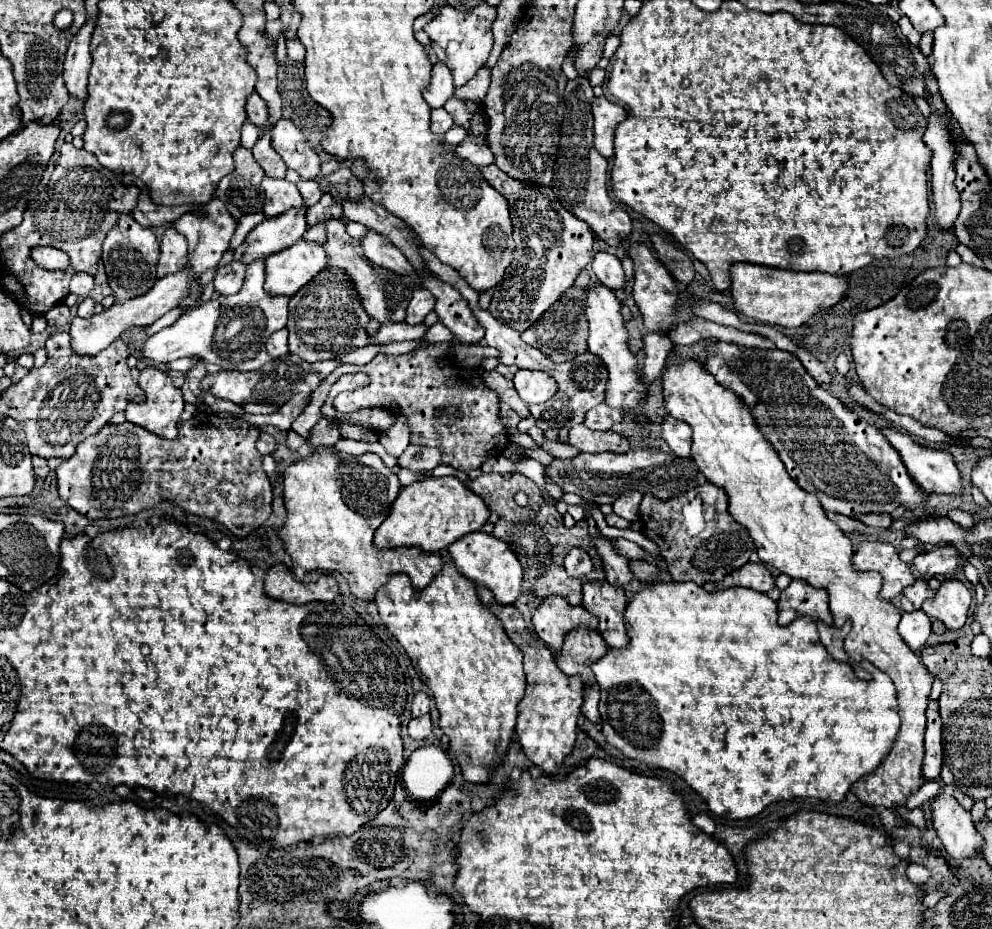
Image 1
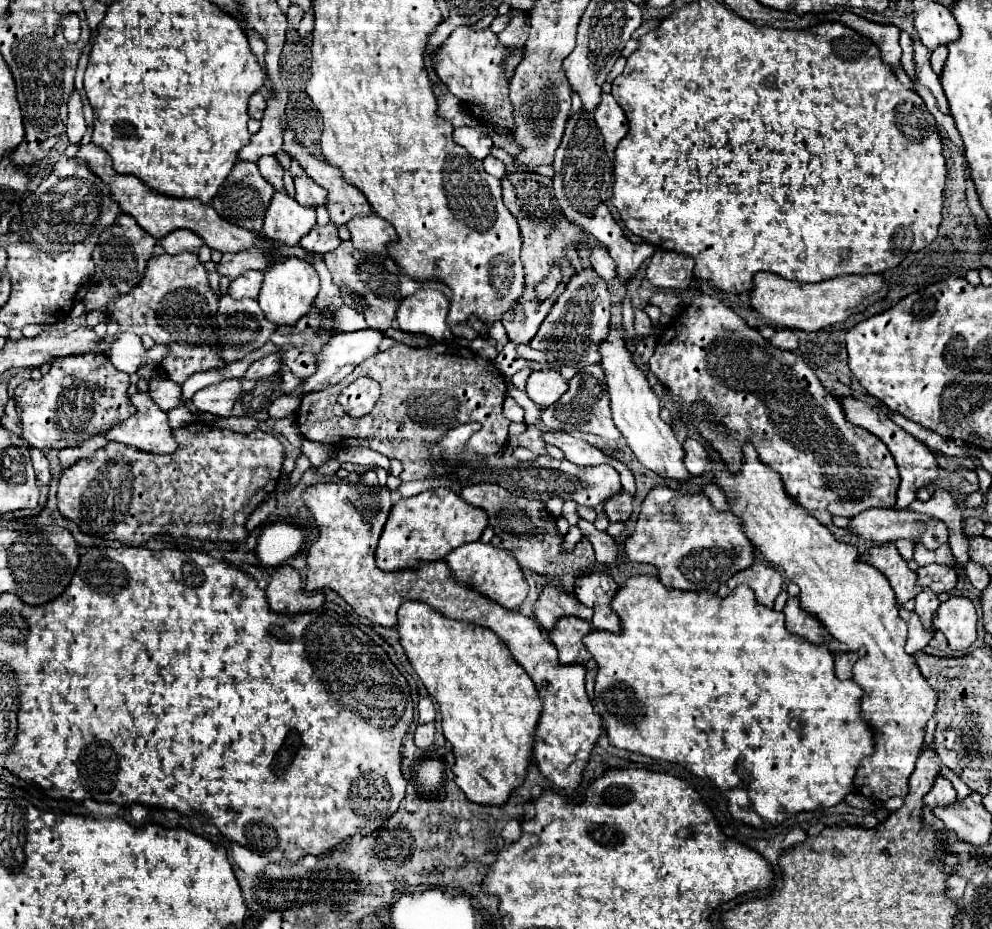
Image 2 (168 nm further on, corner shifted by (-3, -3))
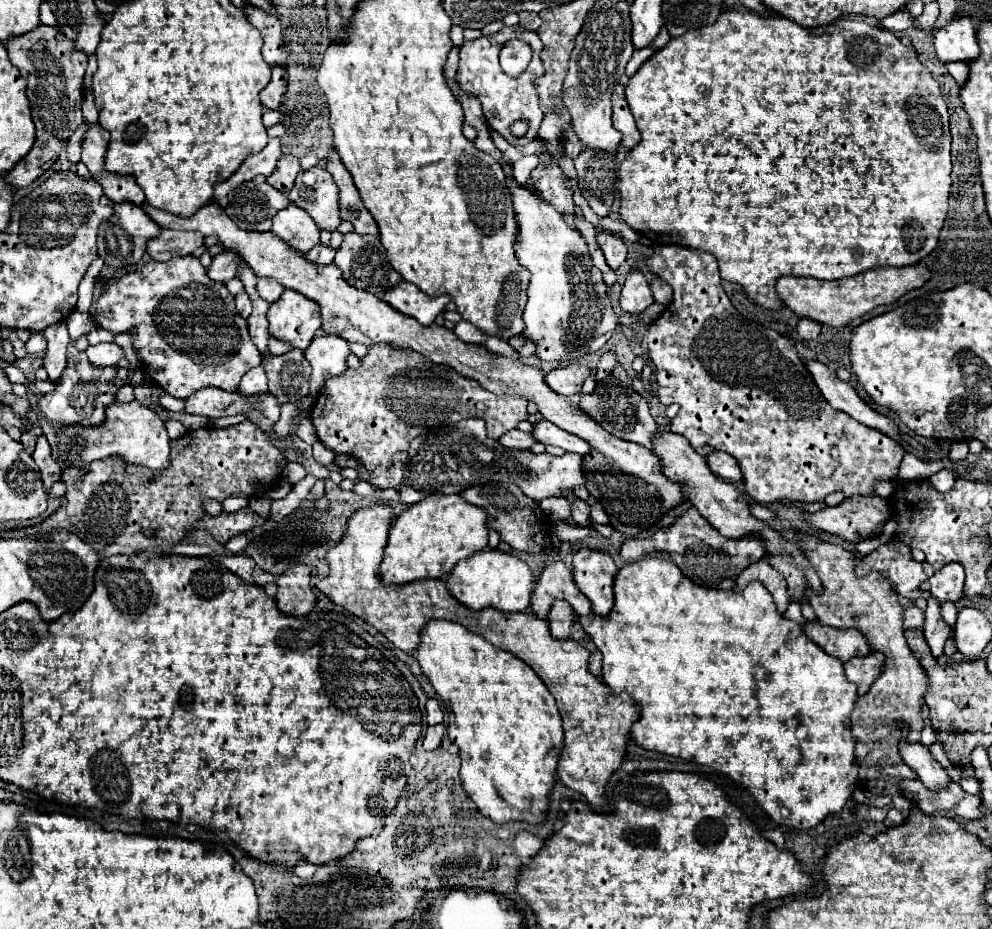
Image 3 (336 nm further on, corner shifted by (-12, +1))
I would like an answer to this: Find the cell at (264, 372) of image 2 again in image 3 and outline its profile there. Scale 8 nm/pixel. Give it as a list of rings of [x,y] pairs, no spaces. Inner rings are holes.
[[[259,365],[257,369],[251,369],[249,373],[245,373],[245,377],[241,379],[237,391],[239,391],[243,397],[261,397],[261,395],[269,393],[265,369]]]

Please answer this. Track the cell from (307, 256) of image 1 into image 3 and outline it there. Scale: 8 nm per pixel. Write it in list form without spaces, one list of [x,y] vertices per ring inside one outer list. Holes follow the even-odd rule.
[[[287,289],[279,301],[271,303],[267,311],[269,335],[305,351],[321,327],[317,305],[293,289]]]

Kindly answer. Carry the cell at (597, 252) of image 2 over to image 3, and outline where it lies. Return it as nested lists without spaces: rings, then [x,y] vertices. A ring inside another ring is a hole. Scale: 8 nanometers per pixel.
[[[601,231],[601,233],[597,235],[597,243],[599,243],[599,247],[603,249],[605,259],[607,259],[607,265],[609,265],[611,269],[617,269],[617,267],[627,259],[627,245],[623,243],[623,239],[615,237],[613,233]]]

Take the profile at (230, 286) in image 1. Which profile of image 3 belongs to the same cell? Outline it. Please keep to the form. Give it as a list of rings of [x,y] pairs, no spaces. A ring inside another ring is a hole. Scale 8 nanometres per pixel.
[[[259,279],[259,283],[257,283],[257,291],[259,291],[259,295],[265,299],[265,301],[269,301],[269,303],[273,303],[273,301],[277,301],[279,297],[281,297],[281,293],[285,291],[285,287],[279,283],[279,281],[275,281],[275,279]]]

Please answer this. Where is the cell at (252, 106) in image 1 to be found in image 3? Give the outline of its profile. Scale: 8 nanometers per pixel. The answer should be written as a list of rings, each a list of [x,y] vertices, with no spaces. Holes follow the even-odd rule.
[[[273,67],[273,77],[269,81],[269,85],[261,91],[261,103],[267,109],[279,109],[283,95],[287,91],[287,71],[283,67]]]

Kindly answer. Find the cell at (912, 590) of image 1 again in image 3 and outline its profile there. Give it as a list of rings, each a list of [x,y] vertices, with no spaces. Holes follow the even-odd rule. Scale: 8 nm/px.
[[[931,597],[927,601],[927,609],[925,609],[923,635],[925,635],[925,641],[927,641],[927,645],[929,645],[935,659],[939,659],[943,655],[943,645],[949,639],[949,625],[943,621],[939,611],[941,611],[941,607]]]

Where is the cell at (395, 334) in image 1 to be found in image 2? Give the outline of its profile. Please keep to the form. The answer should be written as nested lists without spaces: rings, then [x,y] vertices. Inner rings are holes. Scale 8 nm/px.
[[[376,329],[340,333],[332,337],[332,341],[324,345],[324,351],[318,357],[316,373],[302,383],[304,391],[320,391],[336,385],[348,373],[352,373],[356,365],[378,353],[382,339],[384,333]]]

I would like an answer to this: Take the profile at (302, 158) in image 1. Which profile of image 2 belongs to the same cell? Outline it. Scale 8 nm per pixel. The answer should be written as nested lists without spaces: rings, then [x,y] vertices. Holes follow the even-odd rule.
[[[292,157],[290,159],[290,169],[288,173],[292,175],[294,179],[294,185],[296,185],[296,201],[302,203],[302,205],[322,205],[326,203],[326,193],[324,189],[320,189],[320,185],[316,185],[312,181],[312,177],[308,177],[308,173],[304,171],[304,167]]]

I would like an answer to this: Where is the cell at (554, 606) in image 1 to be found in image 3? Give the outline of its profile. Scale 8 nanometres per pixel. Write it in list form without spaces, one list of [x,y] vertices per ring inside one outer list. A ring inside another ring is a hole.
[[[563,561],[549,563],[541,571],[541,575],[535,583],[535,589],[531,593],[529,607],[537,617],[547,619],[549,605],[555,599],[565,599],[571,605],[575,615],[589,615],[591,613],[589,599],[585,599],[585,595],[577,589],[577,585],[571,577],[571,569]]]

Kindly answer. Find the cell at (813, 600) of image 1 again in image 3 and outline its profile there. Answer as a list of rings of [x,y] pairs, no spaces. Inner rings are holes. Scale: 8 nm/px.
[[[807,623],[805,635],[815,641],[825,653],[843,661],[851,657],[867,657],[871,653],[867,639],[857,629],[835,629],[823,627],[819,623]]]

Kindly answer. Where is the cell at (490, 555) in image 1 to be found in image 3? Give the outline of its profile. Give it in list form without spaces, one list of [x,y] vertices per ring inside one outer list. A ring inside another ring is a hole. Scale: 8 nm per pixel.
[[[483,549],[473,557],[455,565],[447,579],[447,591],[465,607],[473,611],[483,611],[493,607],[503,613],[519,613],[529,605],[529,597],[533,593],[535,579],[521,559],[511,553],[503,553],[499,549]]]

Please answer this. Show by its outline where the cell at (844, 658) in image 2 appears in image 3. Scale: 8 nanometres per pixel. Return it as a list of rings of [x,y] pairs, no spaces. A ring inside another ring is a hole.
[[[871,653],[869,657],[855,657],[845,663],[845,677],[857,685],[857,693],[865,695],[873,681],[881,675],[885,665],[885,653]]]

